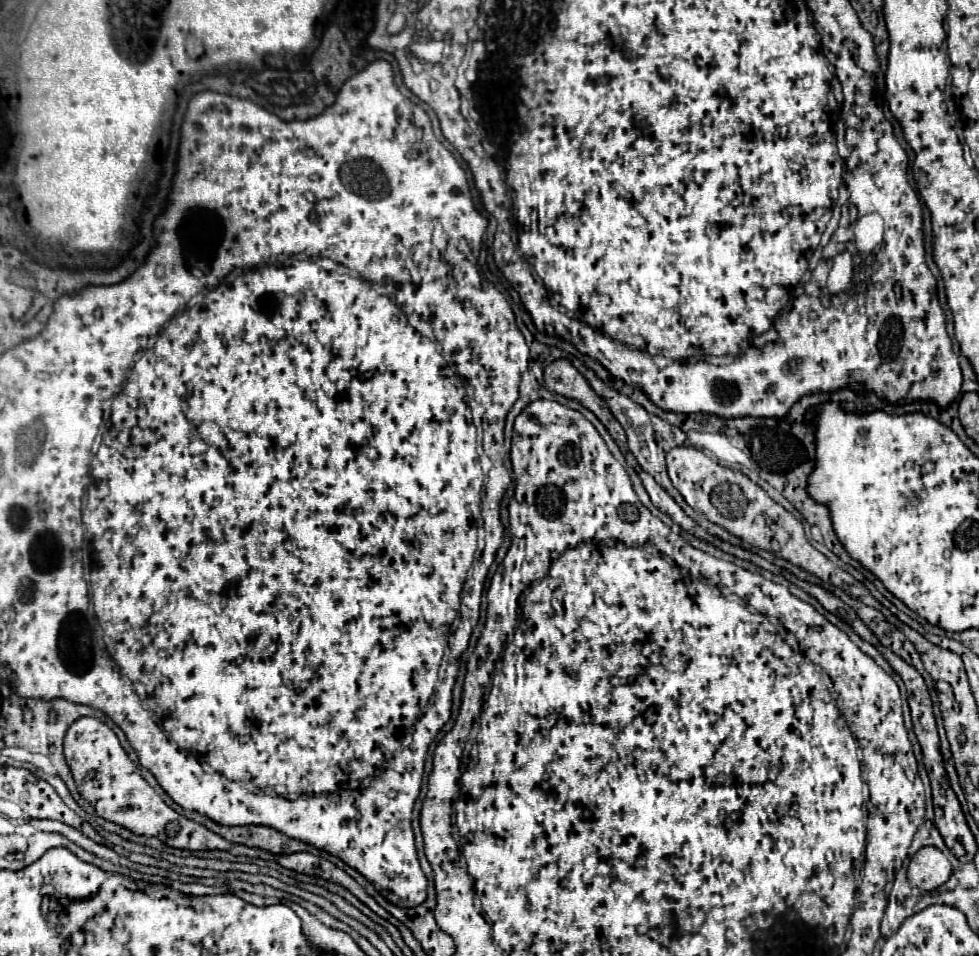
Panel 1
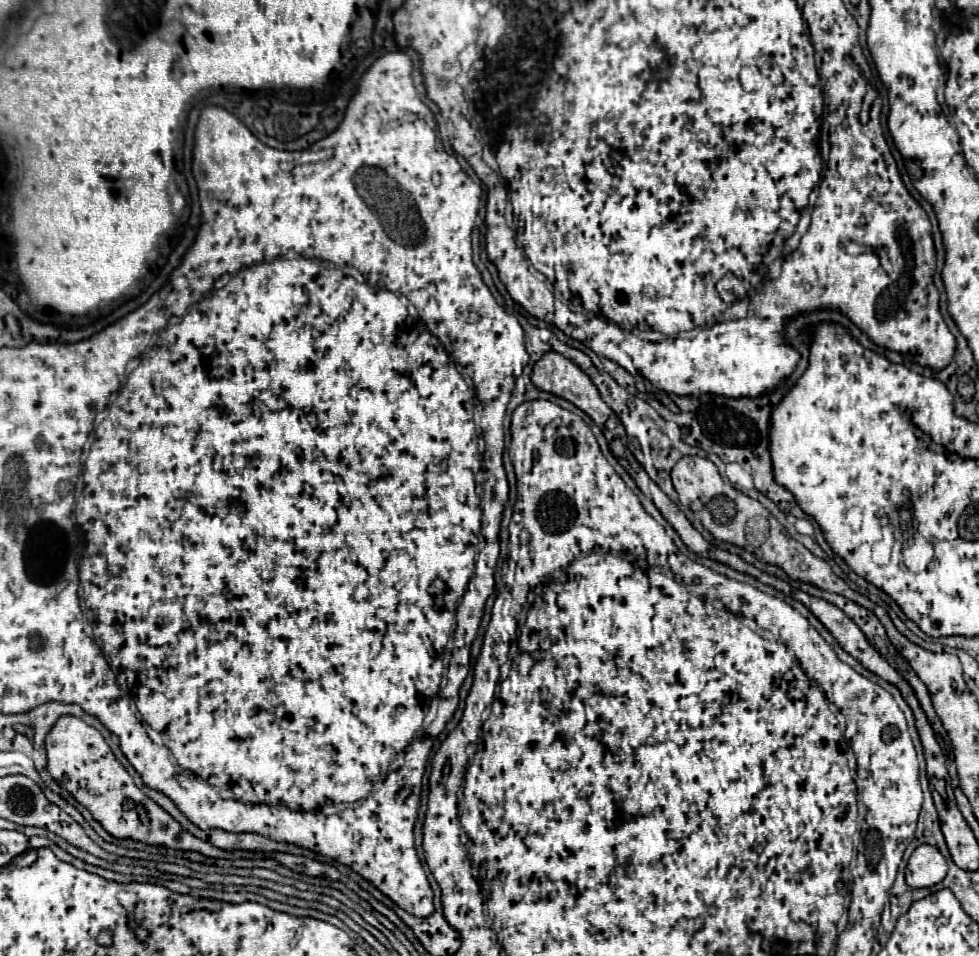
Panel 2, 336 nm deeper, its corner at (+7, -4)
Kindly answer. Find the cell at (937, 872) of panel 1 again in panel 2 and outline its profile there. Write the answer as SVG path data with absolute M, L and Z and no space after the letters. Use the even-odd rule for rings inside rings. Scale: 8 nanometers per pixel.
M918 845L906 867L906 883L914 889L932 887L946 877L948 865L938 847Z

